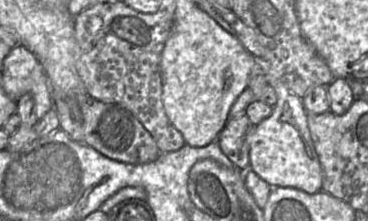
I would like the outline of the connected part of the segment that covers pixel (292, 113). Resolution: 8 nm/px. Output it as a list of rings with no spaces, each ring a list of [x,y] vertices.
[[[274,76],[267,83],[276,92],[277,103],[272,114],[253,127],[250,134],[250,167],[271,187],[286,187],[315,194],[322,191],[322,168],[316,153],[307,122],[307,111],[302,99],[290,93]]]

